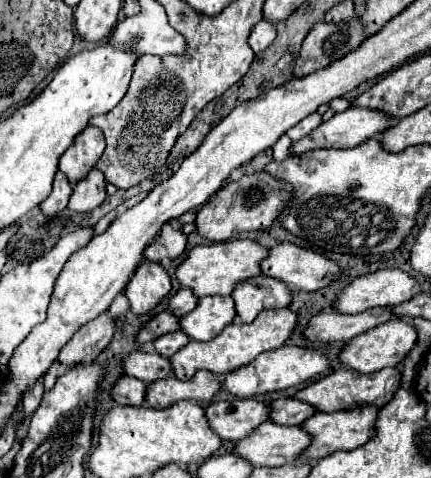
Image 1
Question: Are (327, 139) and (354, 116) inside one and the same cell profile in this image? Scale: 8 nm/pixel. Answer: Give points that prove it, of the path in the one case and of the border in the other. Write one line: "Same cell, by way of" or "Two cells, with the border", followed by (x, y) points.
Same cell, by way of (329, 137)

